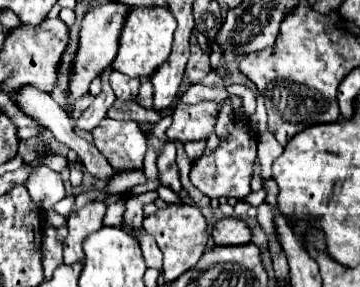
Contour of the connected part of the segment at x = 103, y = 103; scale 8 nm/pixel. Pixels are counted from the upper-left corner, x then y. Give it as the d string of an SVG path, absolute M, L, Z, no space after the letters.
M105 68L101 72L101 94L93 100L93 104L75 120L77 122L77 128L81 130L93 130L105 116L107 116L107 110L111 108L111 104L115 102L115 92L111 92L111 84L109 84L109 74L113 72L113 68Z

